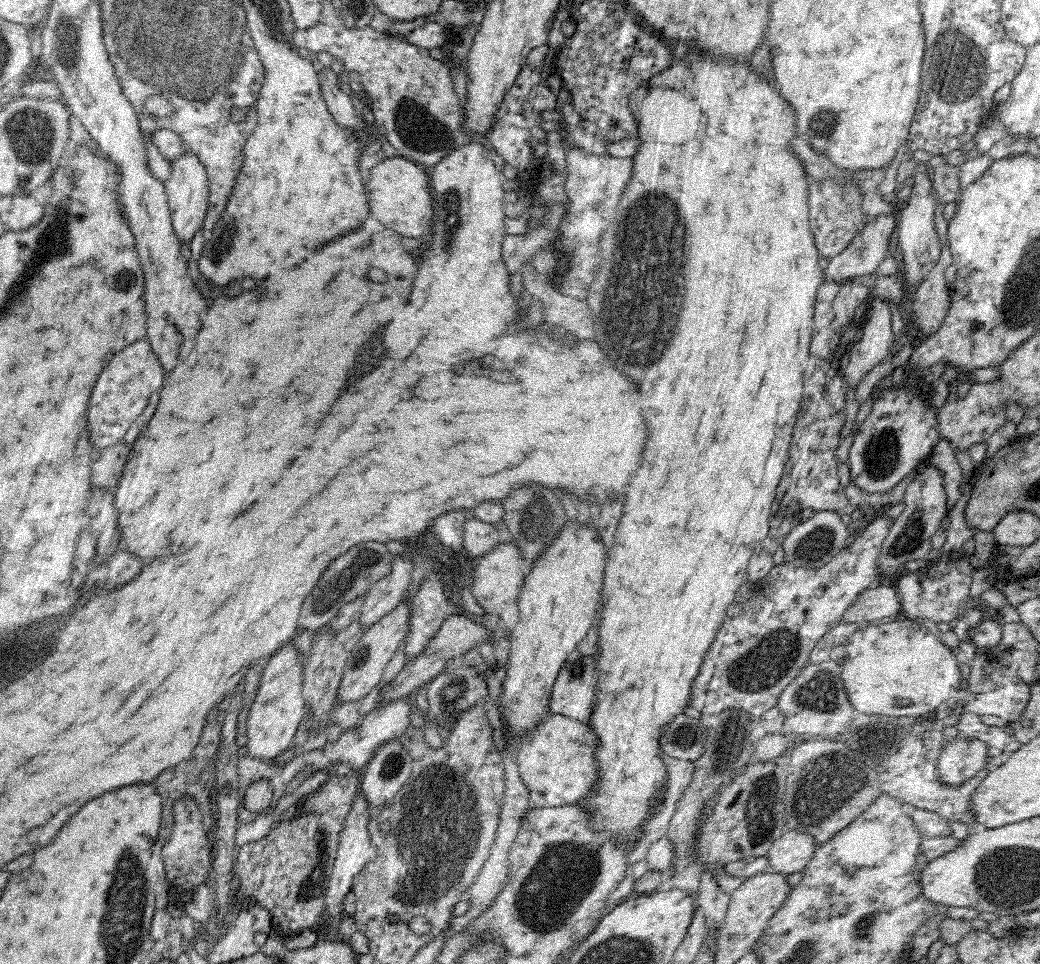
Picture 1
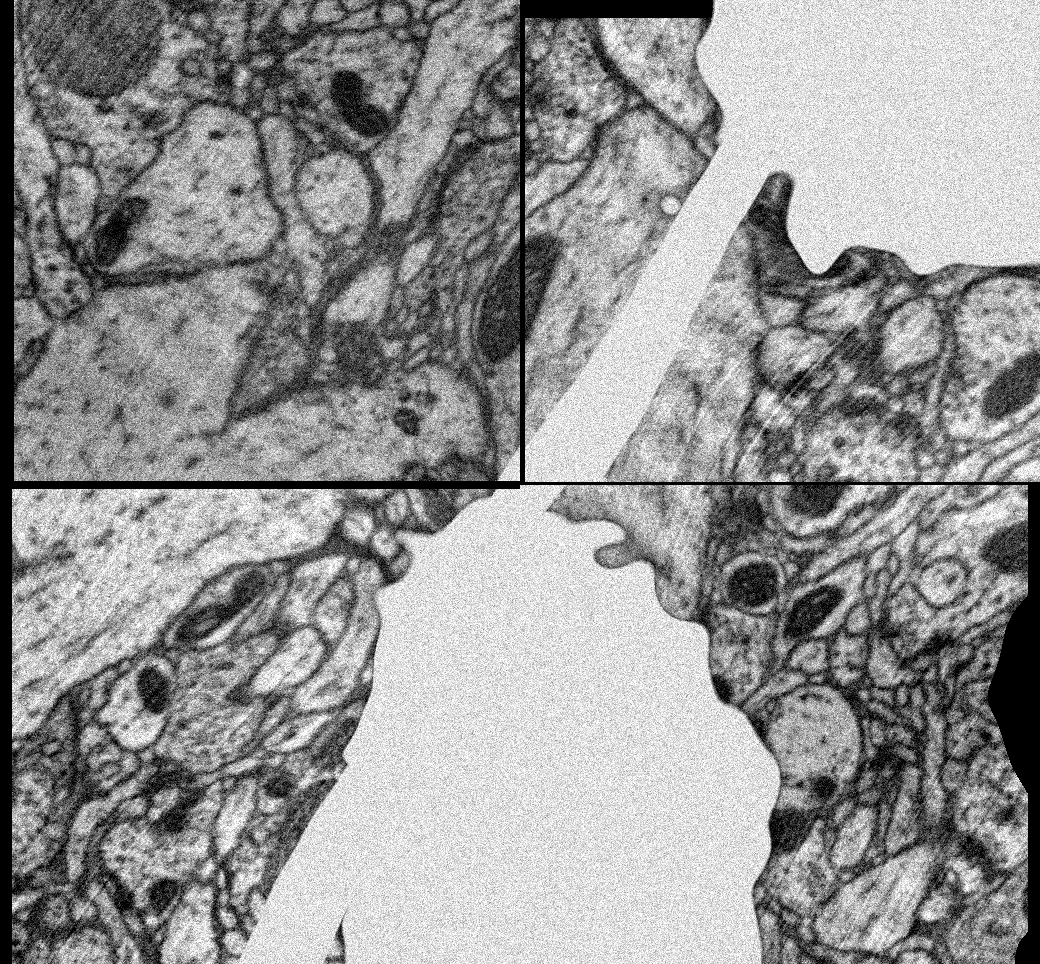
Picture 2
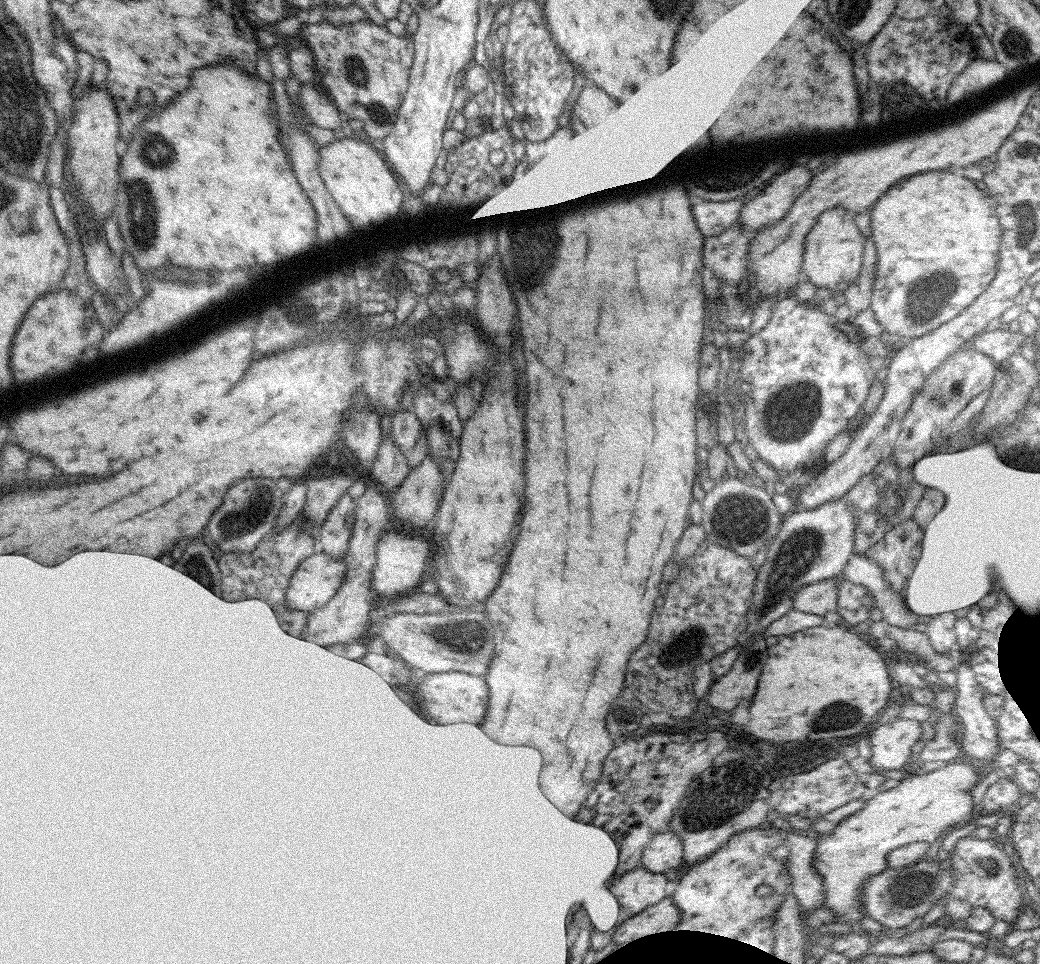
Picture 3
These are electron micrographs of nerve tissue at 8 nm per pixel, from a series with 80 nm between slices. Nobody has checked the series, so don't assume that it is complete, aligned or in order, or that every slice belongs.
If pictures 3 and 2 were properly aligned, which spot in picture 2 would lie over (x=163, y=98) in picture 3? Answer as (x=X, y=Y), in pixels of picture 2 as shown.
(x=138, y=169)

